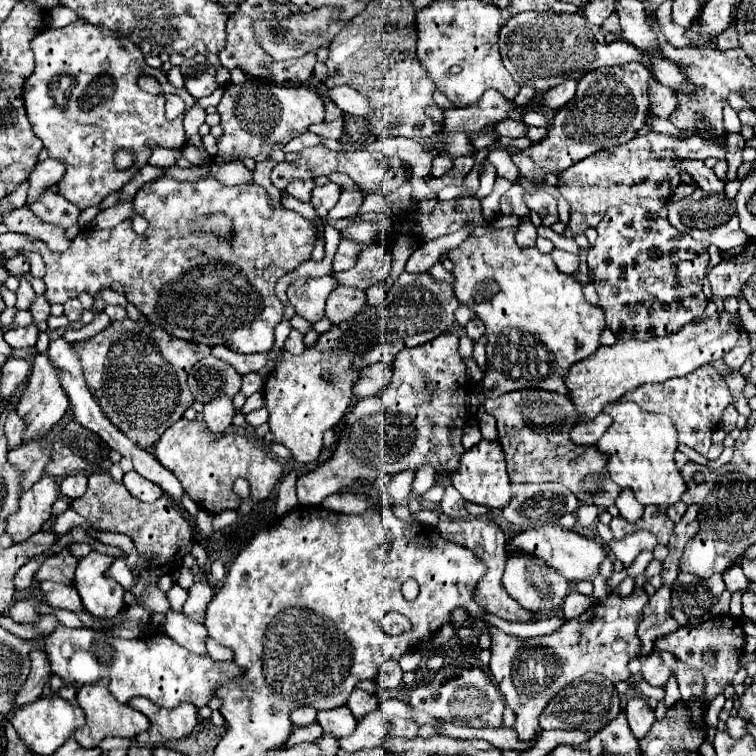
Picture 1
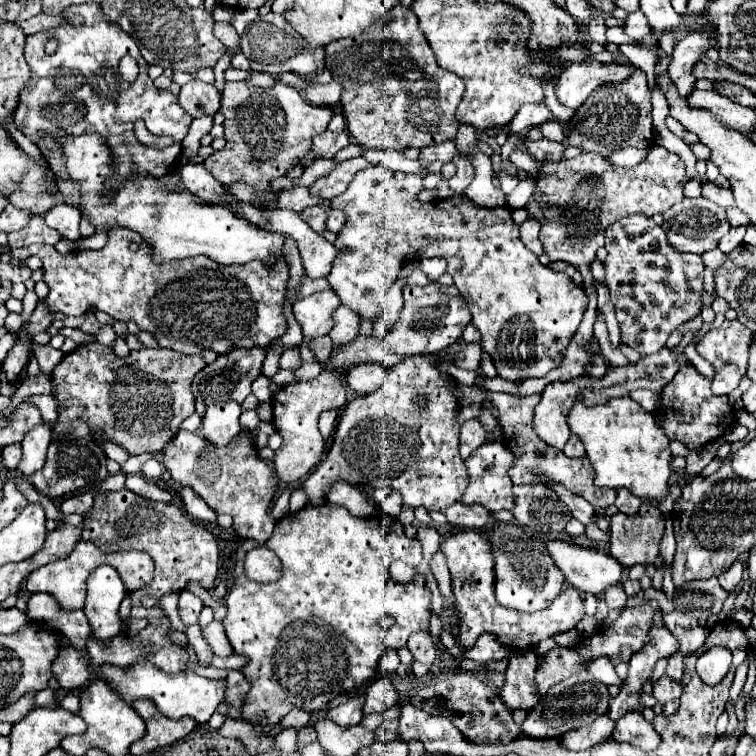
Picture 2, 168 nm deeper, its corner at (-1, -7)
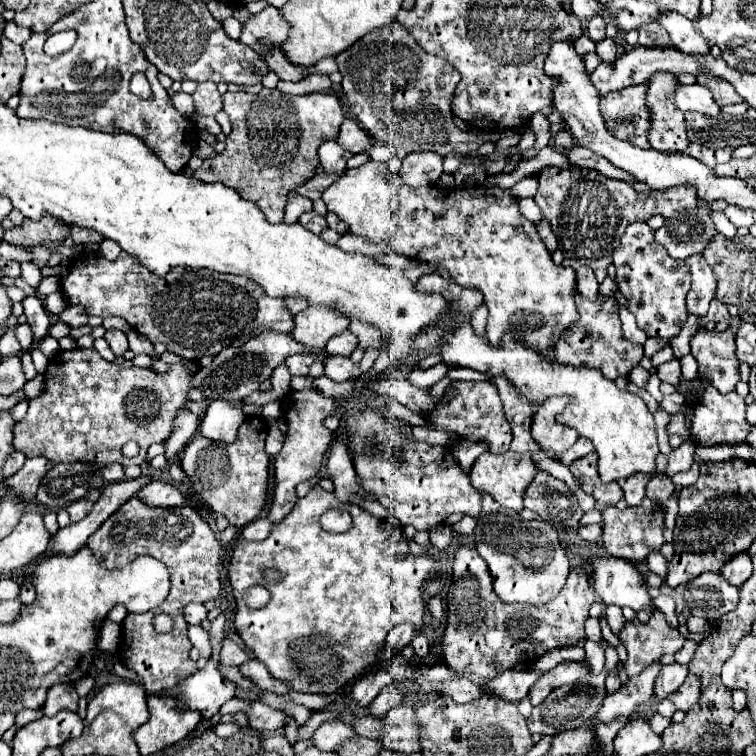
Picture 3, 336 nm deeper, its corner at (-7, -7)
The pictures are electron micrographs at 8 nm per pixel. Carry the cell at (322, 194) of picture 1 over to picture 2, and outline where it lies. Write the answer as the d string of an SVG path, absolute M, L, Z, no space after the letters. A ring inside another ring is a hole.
M311 206L311 208L305 208L299 216L317 232L317 234L323 234L325 232L325 212L327 208L323 206Z

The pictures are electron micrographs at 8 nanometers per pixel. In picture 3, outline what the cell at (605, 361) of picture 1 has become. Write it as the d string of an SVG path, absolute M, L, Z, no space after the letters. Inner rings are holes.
M553 396L545 400L543 406L539 406L533 416L531 436L539 444L539 448L551 458L561 456L577 442L577 432L555 420L555 416L561 414L567 404L569 404L567 396Z

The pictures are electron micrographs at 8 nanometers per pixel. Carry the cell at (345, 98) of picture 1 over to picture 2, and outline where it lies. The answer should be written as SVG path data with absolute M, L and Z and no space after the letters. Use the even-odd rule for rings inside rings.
M313 82L303 90L305 90L305 98L317 106L331 106L331 104L337 104L341 98L341 86L337 82L329 82L325 86Z

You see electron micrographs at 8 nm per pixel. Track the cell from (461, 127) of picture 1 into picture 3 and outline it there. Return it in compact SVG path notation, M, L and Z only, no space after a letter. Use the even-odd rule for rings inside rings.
M411 152L401 164L401 178L411 186L435 184L443 170L443 156L437 152Z

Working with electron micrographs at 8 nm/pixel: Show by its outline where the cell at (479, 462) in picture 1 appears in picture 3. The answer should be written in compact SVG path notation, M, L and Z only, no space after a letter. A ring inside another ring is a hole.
M511 450L505 454L485 452L475 460L475 464L471 468L471 484L477 492L489 494L501 506L519 512L519 510L523 510L523 492L531 484L535 474L537 474L537 470L535 470L535 464L529 454L515 454Z

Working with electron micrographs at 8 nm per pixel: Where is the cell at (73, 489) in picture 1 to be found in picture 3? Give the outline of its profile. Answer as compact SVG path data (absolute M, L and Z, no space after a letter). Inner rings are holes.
M87 498L77 500L77 502L71 502L71 504L67 506L67 512L69 512L69 516L71 516L71 522L83 520L83 518L91 512L91 508L93 508L93 502L87 500Z

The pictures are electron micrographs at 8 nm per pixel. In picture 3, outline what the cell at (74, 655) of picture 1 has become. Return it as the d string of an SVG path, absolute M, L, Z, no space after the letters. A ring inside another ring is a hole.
M222 643L213 649L209 664L195 674L181 678L177 684L177 704L181 710L197 710L203 718L213 718L223 702L235 696L235 682L219 674L218 662Z

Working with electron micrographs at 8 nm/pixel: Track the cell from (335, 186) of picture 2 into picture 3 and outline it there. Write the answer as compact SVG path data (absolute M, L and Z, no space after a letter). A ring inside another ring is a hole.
M321 172L321 174L313 176L311 180L307 180L303 186L299 186L297 192L299 192L301 196L307 196L307 198L311 198L311 200L317 200L317 198L321 198L323 190L325 190L327 186L331 186L337 178L341 178L341 174L327 174L327 172Z

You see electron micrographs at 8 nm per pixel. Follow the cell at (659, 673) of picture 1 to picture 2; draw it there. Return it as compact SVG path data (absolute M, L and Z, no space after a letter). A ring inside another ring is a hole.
M661 676L655 686L653 686L653 696L659 704L667 704L673 700L679 700L683 694L683 686L675 680L671 680L669 676Z

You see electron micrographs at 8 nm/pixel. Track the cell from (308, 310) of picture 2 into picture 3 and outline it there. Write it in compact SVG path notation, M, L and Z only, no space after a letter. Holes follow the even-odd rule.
M313 304L299 312L293 320L295 330L291 332L291 336L313 350L323 350L327 340L335 336L335 332L349 328L347 316L327 304Z

